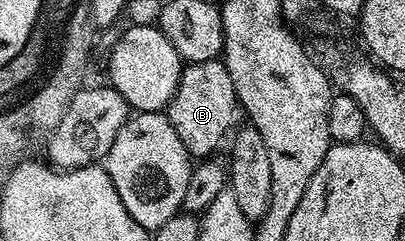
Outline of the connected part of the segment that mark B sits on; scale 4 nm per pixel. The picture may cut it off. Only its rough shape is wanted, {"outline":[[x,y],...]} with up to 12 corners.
{"outline":[[219,59],[186,64],[165,108],[192,157],[214,156],[237,115]]}

